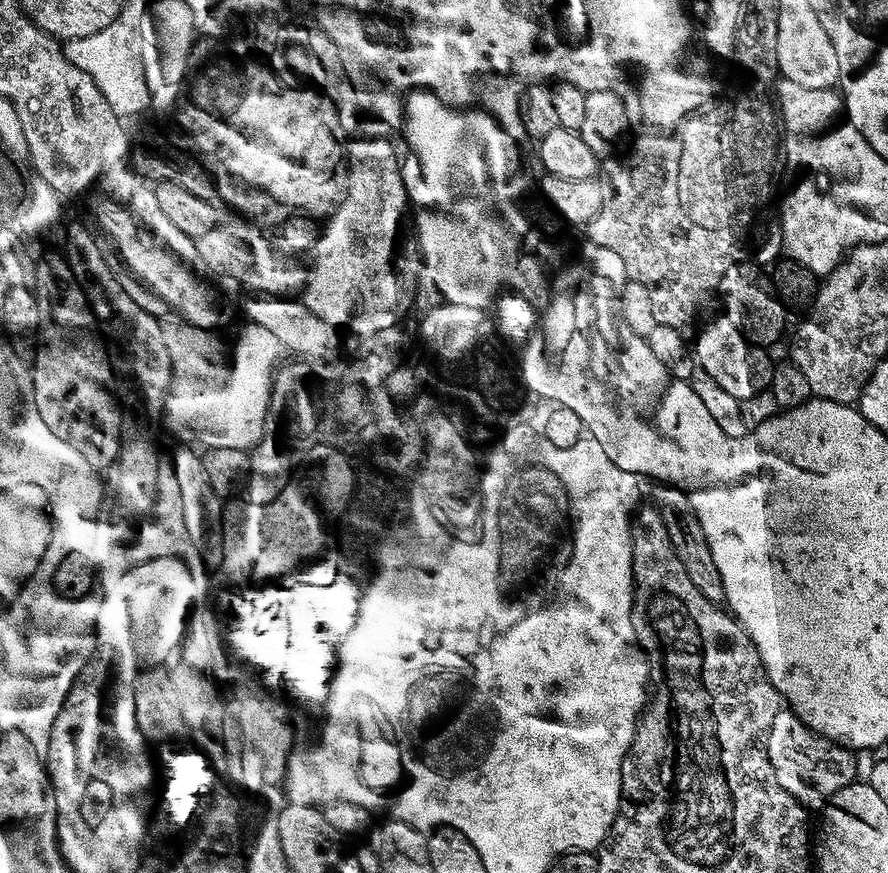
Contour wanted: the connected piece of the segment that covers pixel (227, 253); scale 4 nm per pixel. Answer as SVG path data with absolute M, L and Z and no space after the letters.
M240 218L232 219L236 220L229 224L216 224L214 230L206 230L201 236L195 237L196 249L209 273L216 278L229 276L230 279L245 284L248 290L256 294L288 298L299 293L306 279L305 265L301 261L299 264L296 261L298 259L288 254L280 257L255 223L245 222Z

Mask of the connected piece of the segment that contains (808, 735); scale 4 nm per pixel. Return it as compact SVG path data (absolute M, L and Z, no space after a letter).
M787 706L781 707L780 712L774 714L768 753L778 784L809 810L823 809L831 796L857 779L853 749L836 744L822 734L810 730L810 726L806 726L806 722L802 722L802 718L798 718Z

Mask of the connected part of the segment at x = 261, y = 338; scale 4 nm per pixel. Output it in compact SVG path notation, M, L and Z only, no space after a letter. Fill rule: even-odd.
M179 318L173 321L173 324L164 324L166 350L170 350L172 363L172 385L164 399L162 419L168 423L168 428L172 432L193 432L197 440L195 443L204 444L205 449L251 449L252 445L266 436L264 424L266 428L266 421L270 416L268 403L272 389L272 374L281 359L279 356L282 355L278 338L274 338L270 330L262 330L262 326L257 324L245 323L236 340L227 340L226 337L219 336L219 331L196 328L192 324L185 324Z

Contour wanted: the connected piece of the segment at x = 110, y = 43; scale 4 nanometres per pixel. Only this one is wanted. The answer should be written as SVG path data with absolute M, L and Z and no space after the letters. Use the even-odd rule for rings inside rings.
M111 25L96 34L67 41L63 45L66 58L80 70L85 70L94 84L101 90L103 97L110 102L110 108L117 116L129 118L142 113L150 104L152 91L145 77L135 78L142 66L140 50L142 37L140 28L112 28Z

